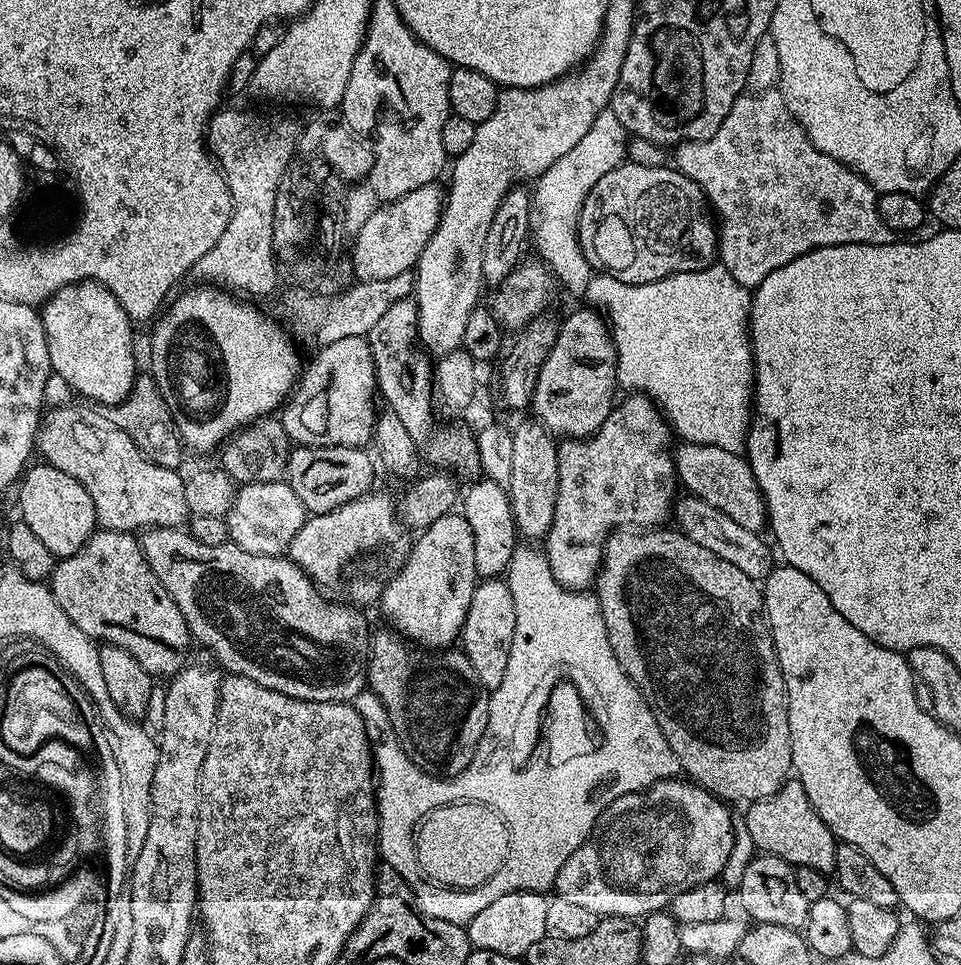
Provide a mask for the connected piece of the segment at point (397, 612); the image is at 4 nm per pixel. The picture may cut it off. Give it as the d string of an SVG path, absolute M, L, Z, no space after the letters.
M449 514L438 518L429 528L423 529L415 537L408 558L399 572L384 585L380 592L378 609L385 616L391 627L399 632L405 640L429 650L444 650L460 640L460 631L464 628L466 610L470 606L470 598L478 583L474 566L473 535L464 521L463 515Z

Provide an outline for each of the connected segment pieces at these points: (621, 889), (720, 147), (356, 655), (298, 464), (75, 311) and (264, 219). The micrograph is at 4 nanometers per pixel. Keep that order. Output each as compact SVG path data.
M673 778L670 780L660 780L645 788L642 792L631 792L625 796L620 796L614 802L610 802L603 812L596 818L596 826L592 829L592 835L588 837L586 843L578 846L570 858L558 870L554 885L555 895L566 898L569 902L575 902L583 906L586 910L594 910L598 918L605 916L627 916L629 918L643 918L651 912L659 912L667 909L671 905L672 899L683 890L683 888L693 888L696 884L705 884L707 880L716 880L728 865L728 859L732 853L732 841L734 839L734 823L732 816L728 813L729 805L725 801L716 799L712 793L701 788L699 784L687 778Z
M779 90L741 94L734 102L734 106L730 106L730 114L726 114L722 126L718 126L718 130L714 130L714 134L710 138L698 142L682 142L675 145L674 152L676 152L676 161L674 161L676 171L693 180L702 189L715 219L718 221L719 263L743 288L755 290L774 270L786 266L786 262L794 262L794 258L806 254L810 250L818 250L826 246L846 246L847 244L897 243L897 233L891 232L878 214L878 202L876 201L878 193L876 189L863 176L859 176L858 173L852 171L847 164L822 154L822 150L818 150L814 146L814 142L810 142L806 130L802 130L802 126L794 118L794 114L790 114L790 110Z
M179 527L149 528L139 537L139 541L140 549L144 551L144 557L150 570L154 570L158 582L162 582L162 586L170 594L170 598L174 598L174 606L178 606L178 610L182 610L182 618L186 618L188 632L192 635L193 641L207 649L211 659L225 673L233 676L245 676L258 682L258 686L278 690L278 694L286 694L290 698L313 700L314 702L343 704L351 702L356 695L365 691L368 679L368 641L370 639L370 627L368 628L367 618L360 613L363 611L359 607L347 602L337 602L325 595L317 585L313 584L311 578L304 575L304 571L291 558L250 554L246 550L242 550L242 546L231 542L222 546L202 546L202 542L198 542L198 538L194 538L191 532L181 530Z
M296 446L288 453L288 470L286 473L286 482L294 490L294 494L298 494L298 498L302 498L302 506L312 514L319 514L322 512L329 512L338 506L342 506L346 502L354 502L354 498L359 496L367 496L369 492L373 491L374 484L372 484L372 464L374 468L374 460L371 455L367 456L367 451L364 448L347 448L346 446L326 446L325 448L306 448L303 446Z
M95 282L71 284L44 301L39 314L53 373L66 378L77 397L85 396L103 406L121 404L136 385L138 369L132 349L134 324L118 298Z
M221 107L213 112L206 129L206 144L224 173L224 181L232 195L232 213L222 238L205 256L196 263L195 275L209 280L212 284L221 284L224 288L233 288L236 292L250 292L254 296L264 296L276 288L278 265L272 251L274 242L274 206L276 191L282 182L282 174L293 163L298 152L301 125L296 125L288 116L259 116L256 112L239 112L236 108Z

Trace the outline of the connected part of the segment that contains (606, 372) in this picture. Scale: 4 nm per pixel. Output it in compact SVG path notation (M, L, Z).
M591 307L572 312L559 321L560 333L536 379L531 407L548 408L538 419L556 438L591 436L606 422L614 407L616 348L605 317Z

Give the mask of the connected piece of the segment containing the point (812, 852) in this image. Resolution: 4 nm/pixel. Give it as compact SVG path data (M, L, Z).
M789 778L773 796L753 800L747 808L742 827L748 831L753 845L761 853L782 858L793 866L801 864L825 874L835 873L837 838L814 810L800 780Z

